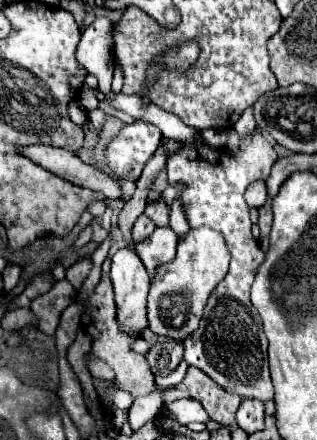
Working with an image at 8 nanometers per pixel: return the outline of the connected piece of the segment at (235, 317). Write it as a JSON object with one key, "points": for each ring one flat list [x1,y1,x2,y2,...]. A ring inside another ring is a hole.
{"points":[[82,84,80,92,94,92,98,102,108,102,116,110,124,110,134,118,156,124,164,136,174,138,180,144,180,148,168,158,168,184,182,188,178,200,182,202,190,228,208,226,222,232,232,254,230,270,208,298,198,330,184,340,184,360,188,362,188,366,204,370,204,374,216,380,216,384,220,384,220,388,224,388,226,392,238,394,242,398,256,398,262,402,272,400,274,388,270,382,266,354,268,340,262,330,262,320,250,302,250,286,254,282,256,268,264,260,264,252,252,238,244,192,252,182,266,180,270,176,270,170,278,160,274,146,258,130,254,130,250,136,240,138,240,146,236,152,210,148,204,142,200,130,184,124,178,116,164,112,156,104,148,102,142,106,140,98,136,96,126,96,122,92,102,94,98,88,90,88,88,84]]}

